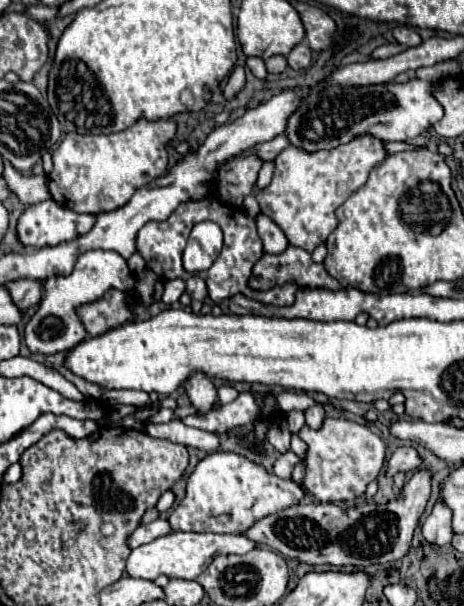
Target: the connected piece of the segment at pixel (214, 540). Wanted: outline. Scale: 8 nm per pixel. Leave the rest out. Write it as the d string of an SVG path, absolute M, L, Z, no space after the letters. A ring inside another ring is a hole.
M172 532L168 536L156 538L154 542L134 548L126 560L126 572L132 578L154 580L160 574L168 578L194 580L206 566L220 554L246 554L256 548L256 542L246 538L246 534L196 534L196 532Z

